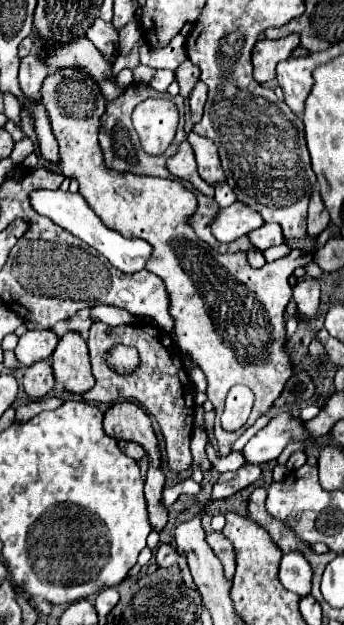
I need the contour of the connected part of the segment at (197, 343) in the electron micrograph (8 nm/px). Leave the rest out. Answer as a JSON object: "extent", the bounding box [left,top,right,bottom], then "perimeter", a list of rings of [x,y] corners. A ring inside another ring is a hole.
{"extent":[41,69,311,457],"perimeter":[[[57,69],[55,73],[47,75],[41,87],[41,101],[49,113],[49,121],[53,127],[53,135],[59,143],[59,157],[61,157],[61,173],[65,177],[73,177],[79,183],[79,193],[85,197],[85,201],[91,205],[91,209],[107,223],[107,227],[115,227],[115,231],[123,235],[131,235],[135,239],[143,239],[153,247],[151,259],[147,261],[147,271],[155,273],[159,279],[163,279],[167,287],[167,295],[171,301],[171,317],[175,321],[175,335],[177,335],[177,345],[183,353],[193,357],[193,363],[205,373],[209,387],[207,387],[207,397],[215,407],[217,419],[215,419],[215,441],[217,441],[217,451],[221,457],[229,455],[231,445],[243,435],[243,431],[251,427],[259,415],[267,413],[269,407],[279,399],[283,393],[283,387],[287,379],[293,375],[293,365],[289,361],[289,353],[285,349],[287,345],[287,333],[285,333],[285,309],[291,301],[291,285],[289,285],[289,275],[303,265],[311,263],[311,255],[299,249],[293,249],[289,255],[267,263],[261,269],[253,269],[247,261],[245,253],[217,253],[215,249],[207,247],[203,243],[191,225],[187,221],[197,209],[197,199],[195,195],[185,189],[185,186],[178,180],[171,180],[160,177],[141,176],[129,172],[118,172],[107,169],[103,161],[103,153],[97,141],[99,133],[99,119],[105,111],[105,99],[99,91],[99,85],[87,75],[83,69]],[[243,383],[255,393],[255,405],[249,416],[249,421],[245,427],[227,433],[219,425],[219,417],[223,411],[223,401],[227,391]]]}

